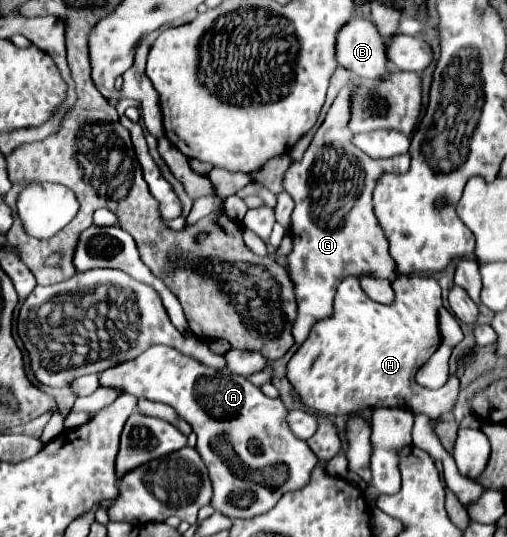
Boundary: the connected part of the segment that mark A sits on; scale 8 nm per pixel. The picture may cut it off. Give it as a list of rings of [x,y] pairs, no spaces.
[[[153,345],[151,349],[147,349],[147,353],[141,353],[137,359],[125,361],[99,373],[99,381],[101,385],[117,387],[123,393],[131,393],[135,397],[167,403],[177,411],[181,419],[185,419],[193,427],[193,433],[197,435],[195,449],[201,455],[213,485],[211,507],[229,519],[251,519],[259,513],[269,511],[285,493],[305,487],[313,467],[317,465],[315,455],[311,453],[307,443],[297,439],[289,431],[285,423],[287,407],[281,399],[271,399],[263,395],[261,389],[251,385],[247,377],[239,377],[227,371],[223,373],[213,367],[201,365],[199,361],[167,345]]]

